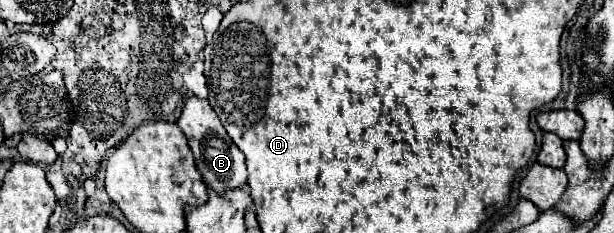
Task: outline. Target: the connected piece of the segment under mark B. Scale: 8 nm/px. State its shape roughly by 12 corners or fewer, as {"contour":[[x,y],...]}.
{"contour":[[189,98],[177,126],[209,190],[247,184],[243,152],[207,100]]}

